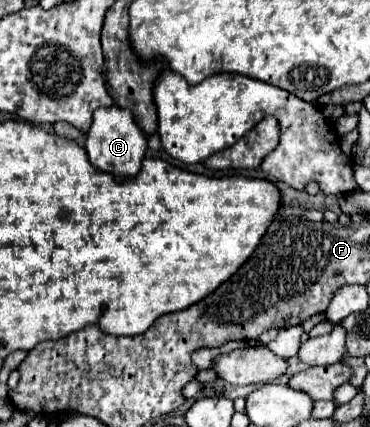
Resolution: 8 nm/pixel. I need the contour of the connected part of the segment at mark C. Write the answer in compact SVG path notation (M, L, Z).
M118 106L98 108L94 112L92 128L86 134L84 148L90 162L96 168L116 176L114 180L128 180L128 178L134 178L140 170L140 164L146 152L146 136L140 132L140 128L136 128L136 122L132 120L132 114L126 108L118 108Z

